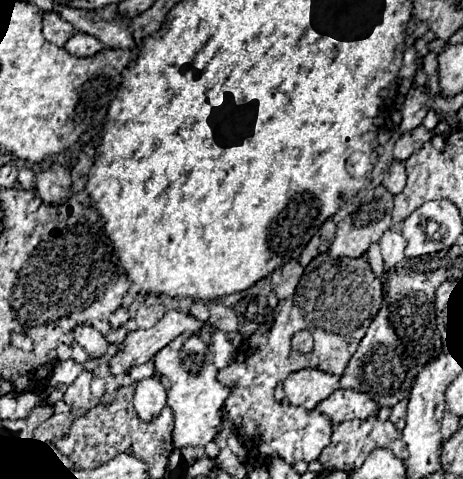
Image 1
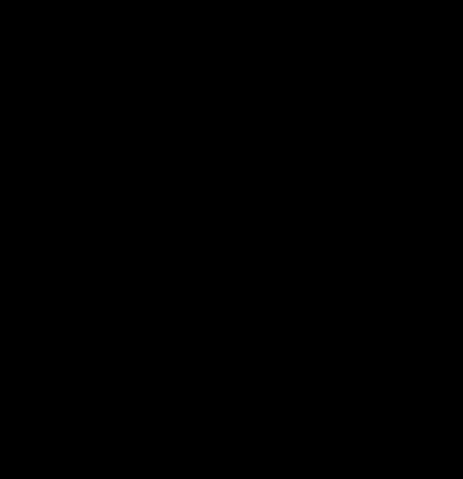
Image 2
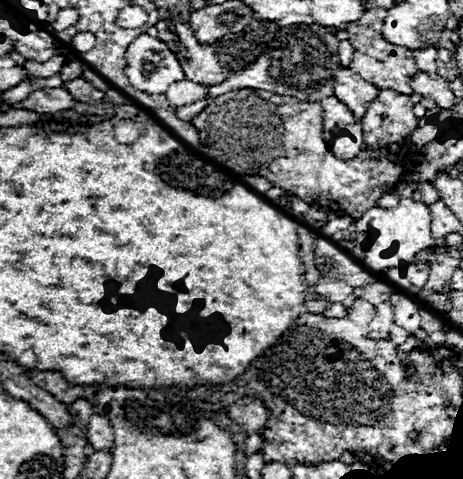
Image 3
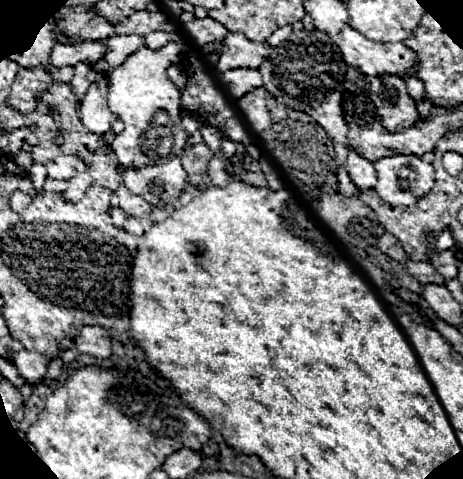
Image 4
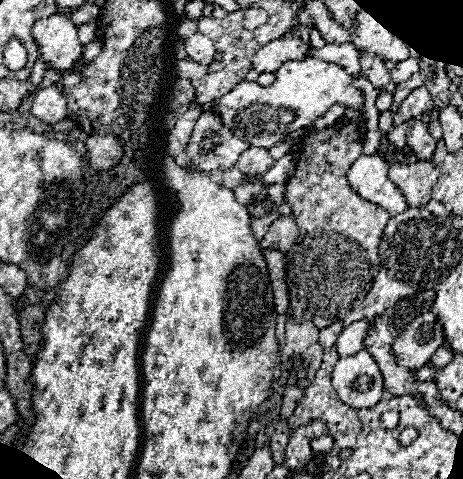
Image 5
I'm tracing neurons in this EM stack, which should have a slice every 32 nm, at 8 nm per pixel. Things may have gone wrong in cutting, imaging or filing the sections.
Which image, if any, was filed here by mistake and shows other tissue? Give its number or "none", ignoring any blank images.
none

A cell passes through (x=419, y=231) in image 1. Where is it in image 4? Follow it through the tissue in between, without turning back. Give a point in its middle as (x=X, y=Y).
(x=403, y=180)

